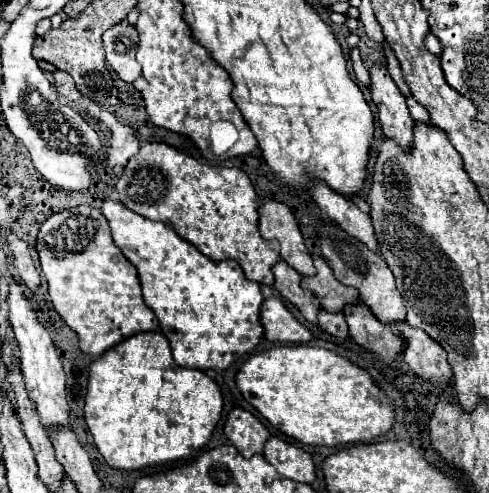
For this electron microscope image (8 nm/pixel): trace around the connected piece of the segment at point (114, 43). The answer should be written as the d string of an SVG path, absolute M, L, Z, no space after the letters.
M126 21L114 25L104 33L106 61L126 83L134 83L142 75L142 67L136 61L138 31Z

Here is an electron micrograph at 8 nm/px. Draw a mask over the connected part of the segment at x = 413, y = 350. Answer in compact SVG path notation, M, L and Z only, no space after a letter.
M396 323L396 331L404 341L404 361L420 379L432 383L434 387L446 389L452 379L452 367L446 361L446 351L440 349L436 341L432 341L426 333L408 323Z

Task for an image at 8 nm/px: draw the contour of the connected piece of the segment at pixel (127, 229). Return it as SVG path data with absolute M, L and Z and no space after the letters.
M106 199L100 211L108 219L114 243L124 253L124 257L136 267L144 303L156 313L160 331L164 333L164 337L168 337L174 361L178 365L194 369L228 369L234 361L248 355L258 345L258 341L262 339L262 325L258 313L264 297L260 293L260 285L248 281L236 261L212 261L204 257L172 227L168 227L166 223L144 219L142 215L128 211L128 207L124 207L120 201Z

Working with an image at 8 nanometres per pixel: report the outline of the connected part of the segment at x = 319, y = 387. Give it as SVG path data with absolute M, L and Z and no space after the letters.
M282 345L248 357L236 373L236 387L242 397L270 421L274 429L304 445L348 445L366 443L384 435L394 423L394 409L388 397L372 383L364 369L358 369L344 357L310 345Z

